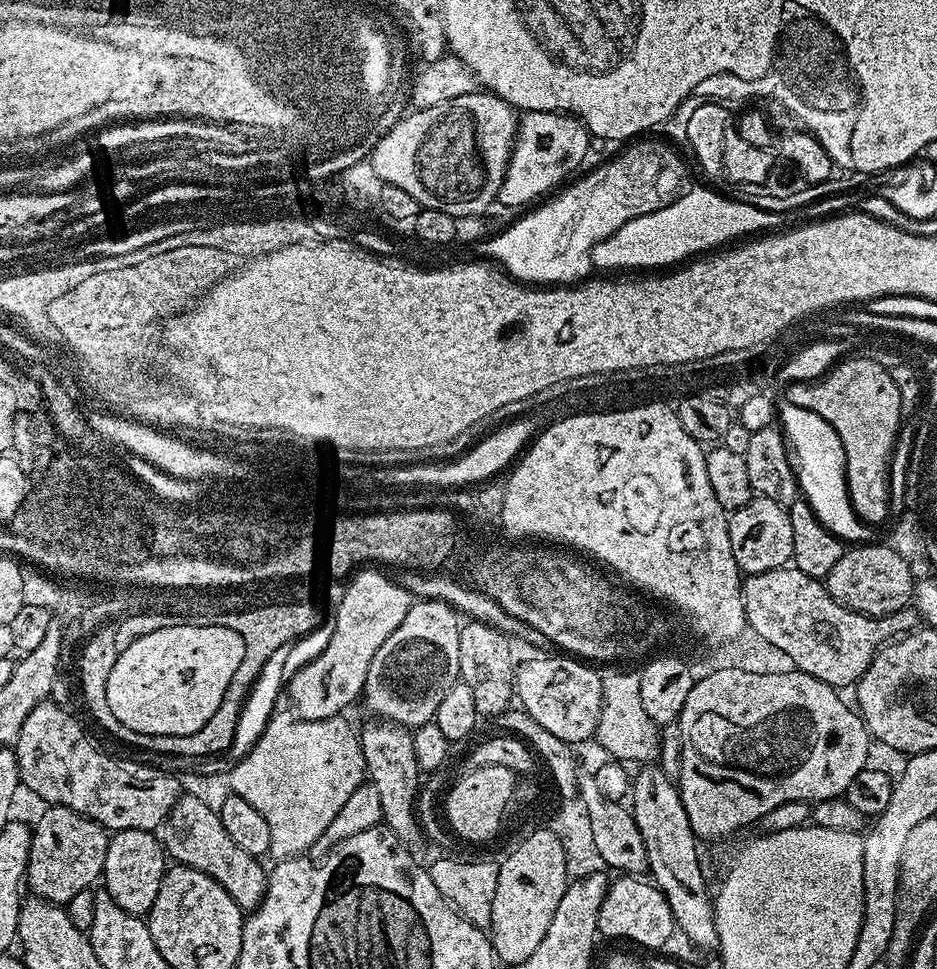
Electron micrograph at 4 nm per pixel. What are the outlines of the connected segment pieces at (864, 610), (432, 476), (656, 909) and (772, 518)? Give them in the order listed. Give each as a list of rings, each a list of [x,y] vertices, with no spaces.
[[[864,542],[849,547],[838,558],[834,570],[826,578],[826,587],[831,596],[842,606],[867,616],[889,616],[909,607],[914,587],[914,568],[907,559],[888,548],[887,543]]]
[[[534,412],[516,419],[518,420],[496,429],[458,460],[389,467],[381,471],[383,480],[381,483],[388,488],[460,488],[493,479],[495,477],[493,475],[500,471],[503,473],[517,459],[525,446],[541,431],[542,423],[540,424],[540,420],[534,415]]]
[[[627,874],[617,875],[609,883],[606,898],[602,898],[602,910],[598,910],[598,926],[600,927],[599,935],[601,937],[617,936],[620,940],[633,940],[634,943],[641,944],[644,948],[662,947],[671,938],[672,932],[674,936],[677,931],[676,919],[672,917],[670,906],[655,883]]]
[[[753,495],[751,502],[742,506],[728,518],[730,530],[730,550],[734,550],[734,562],[740,567],[741,573],[765,572],[775,568],[785,567],[792,559],[794,550],[794,530],[790,530],[788,508],[778,502],[770,502],[770,498]]]

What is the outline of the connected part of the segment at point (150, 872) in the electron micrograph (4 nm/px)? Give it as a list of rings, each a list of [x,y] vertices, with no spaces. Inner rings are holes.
[[[122,830],[121,832],[111,833],[108,838],[106,862],[104,863],[104,874],[102,877],[103,891],[108,892],[110,894],[110,898],[114,898],[114,902],[118,902],[118,906],[122,906],[122,910],[126,910],[135,916],[147,917],[148,912],[154,906],[154,898],[158,898],[158,886],[162,886],[162,878],[166,871],[166,863],[164,864],[164,860],[166,861],[166,853],[156,832],[147,832],[146,830]]]

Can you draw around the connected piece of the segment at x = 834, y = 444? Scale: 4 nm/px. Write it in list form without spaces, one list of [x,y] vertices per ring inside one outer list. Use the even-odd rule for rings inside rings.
[[[787,402],[778,408],[778,420],[794,453],[803,499],[816,511],[816,516],[835,536],[845,542],[864,542],[869,539],[869,525],[863,523],[852,508],[848,497],[848,481],[844,479],[844,451],[838,434],[825,420],[805,408]]]

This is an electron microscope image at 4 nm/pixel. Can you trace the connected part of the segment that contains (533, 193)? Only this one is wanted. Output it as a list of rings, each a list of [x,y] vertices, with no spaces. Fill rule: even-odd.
[[[524,112],[516,126],[516,139],[512,142],[497,201],[508,208],[520,208],[531,200],[547,197],[548,190],[553,191],[558,186],[556,184],[581,164],[590,142],[592,138],[588,129],[569,113]]]

